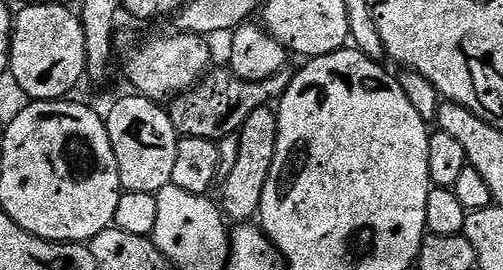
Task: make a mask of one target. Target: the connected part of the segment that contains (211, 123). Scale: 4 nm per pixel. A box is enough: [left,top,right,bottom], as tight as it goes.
[169,68,292,143]

